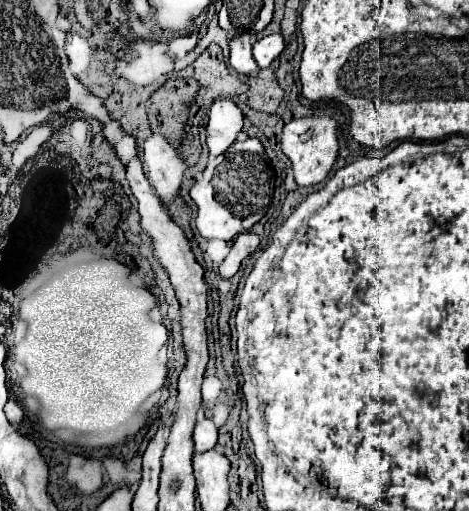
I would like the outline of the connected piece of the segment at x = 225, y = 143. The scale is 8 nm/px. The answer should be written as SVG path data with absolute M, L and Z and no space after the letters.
M229 99L215 101L209 109L207 145L211 155L225 153L243 129L243 113L237 103Z

